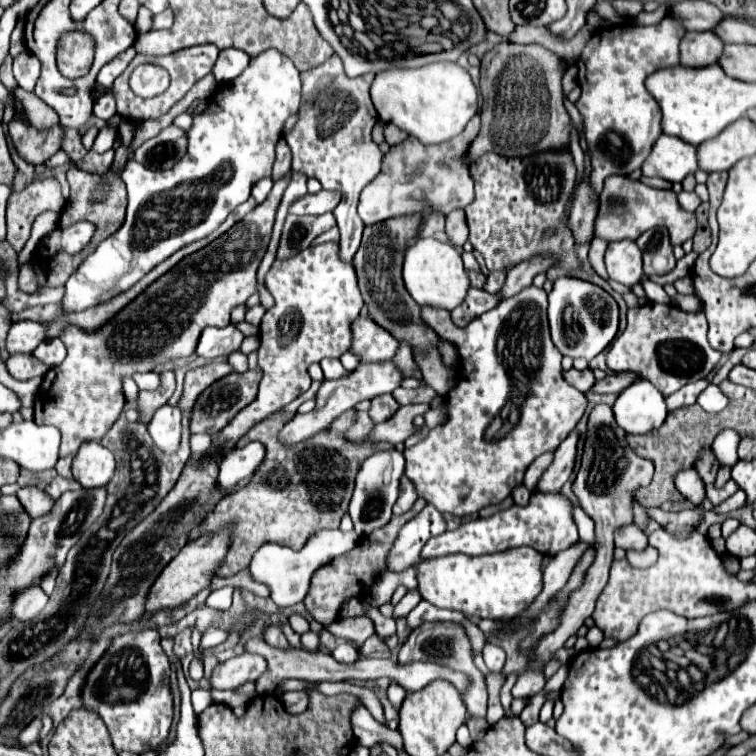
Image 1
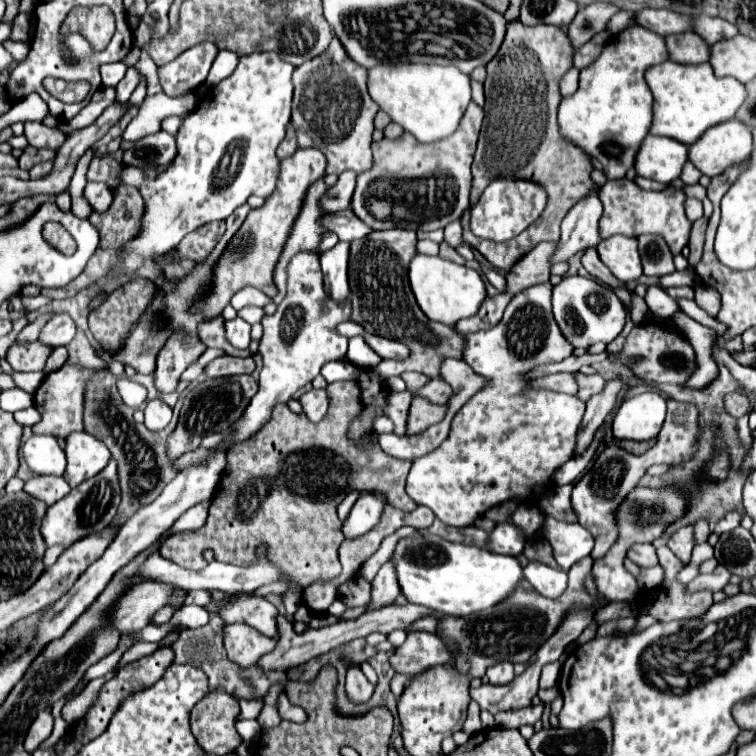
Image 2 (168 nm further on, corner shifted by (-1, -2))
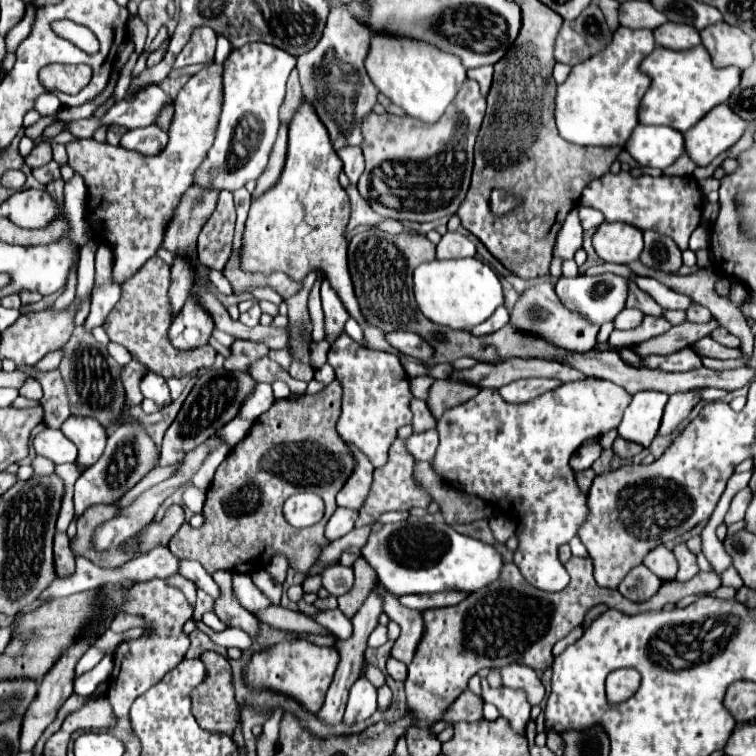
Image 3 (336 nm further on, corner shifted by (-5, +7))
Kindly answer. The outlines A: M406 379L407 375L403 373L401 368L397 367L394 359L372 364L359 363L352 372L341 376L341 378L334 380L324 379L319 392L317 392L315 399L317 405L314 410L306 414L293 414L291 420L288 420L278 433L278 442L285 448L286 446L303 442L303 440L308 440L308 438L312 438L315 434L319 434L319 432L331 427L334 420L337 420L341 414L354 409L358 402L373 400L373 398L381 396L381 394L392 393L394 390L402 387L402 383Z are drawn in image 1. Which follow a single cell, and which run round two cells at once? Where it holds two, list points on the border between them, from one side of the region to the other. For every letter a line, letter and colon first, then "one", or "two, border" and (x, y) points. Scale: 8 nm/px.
A: one

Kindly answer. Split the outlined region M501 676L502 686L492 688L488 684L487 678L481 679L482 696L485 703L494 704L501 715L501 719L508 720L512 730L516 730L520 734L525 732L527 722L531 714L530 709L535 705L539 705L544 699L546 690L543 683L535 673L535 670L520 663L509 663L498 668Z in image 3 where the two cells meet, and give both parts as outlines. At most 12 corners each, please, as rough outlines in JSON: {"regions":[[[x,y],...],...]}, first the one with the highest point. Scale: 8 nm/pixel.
{"regions":[[[520,663],[499,667],[502,686],[523,690],[533,706],[546,690],[534,669]],[[481,679],[485,703],[494,704],[512,730],[525,732],[533,705],[523,690],[492,688]]]}

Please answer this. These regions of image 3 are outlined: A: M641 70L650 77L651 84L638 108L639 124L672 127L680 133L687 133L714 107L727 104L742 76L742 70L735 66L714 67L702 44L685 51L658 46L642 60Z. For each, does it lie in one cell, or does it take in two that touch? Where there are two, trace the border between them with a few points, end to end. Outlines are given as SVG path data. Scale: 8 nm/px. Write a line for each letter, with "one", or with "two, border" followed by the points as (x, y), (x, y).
A: one

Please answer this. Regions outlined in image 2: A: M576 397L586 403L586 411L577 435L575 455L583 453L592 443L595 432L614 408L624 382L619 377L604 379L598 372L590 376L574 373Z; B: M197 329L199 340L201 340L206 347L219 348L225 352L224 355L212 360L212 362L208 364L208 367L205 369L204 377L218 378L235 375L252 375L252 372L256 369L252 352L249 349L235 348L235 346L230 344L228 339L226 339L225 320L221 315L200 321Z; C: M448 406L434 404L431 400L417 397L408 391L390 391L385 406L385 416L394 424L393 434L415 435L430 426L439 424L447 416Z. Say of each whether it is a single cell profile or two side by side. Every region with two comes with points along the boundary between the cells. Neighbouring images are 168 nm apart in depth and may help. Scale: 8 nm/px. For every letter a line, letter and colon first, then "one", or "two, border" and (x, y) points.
A: two, border (607, 379), (603, 387), (586, 402)
B: two, border (224, 353), (237, 356), (251, 355)
C: two, border (414, 396), (408, 408), (407, 434)

